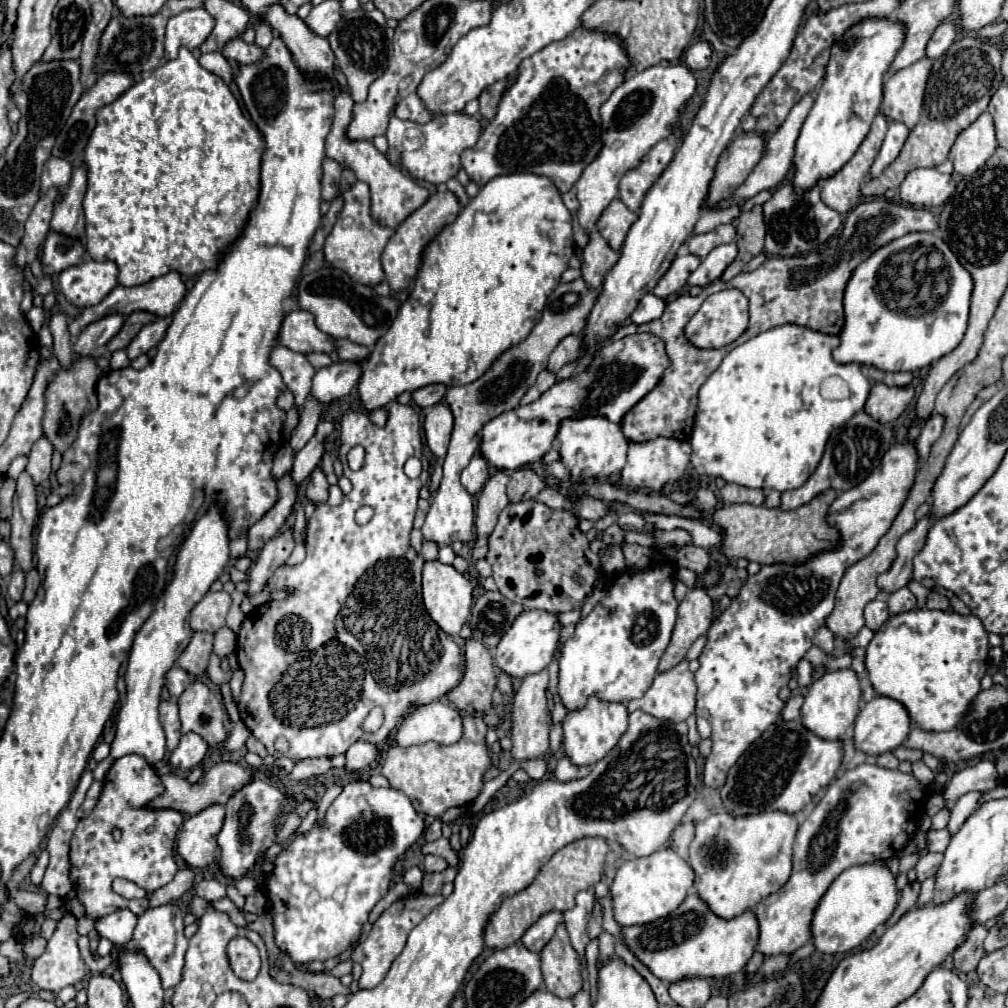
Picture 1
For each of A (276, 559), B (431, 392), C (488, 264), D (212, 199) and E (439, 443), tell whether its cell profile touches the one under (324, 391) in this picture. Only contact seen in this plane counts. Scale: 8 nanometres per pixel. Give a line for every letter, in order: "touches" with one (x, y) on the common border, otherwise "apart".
A: apart
B: apart
C: touches (361, 374)
D: apart
E: apart

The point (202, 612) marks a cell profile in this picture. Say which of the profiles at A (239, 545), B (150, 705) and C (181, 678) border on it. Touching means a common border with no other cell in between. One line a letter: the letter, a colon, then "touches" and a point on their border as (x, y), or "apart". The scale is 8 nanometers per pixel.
A: apart
B: touches (191, 611)
C: apart

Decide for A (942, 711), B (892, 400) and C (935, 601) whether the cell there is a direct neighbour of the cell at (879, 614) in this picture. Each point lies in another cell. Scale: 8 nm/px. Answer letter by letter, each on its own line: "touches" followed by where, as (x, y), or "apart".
A: touches (882, 624)
B: apart
C: apart

